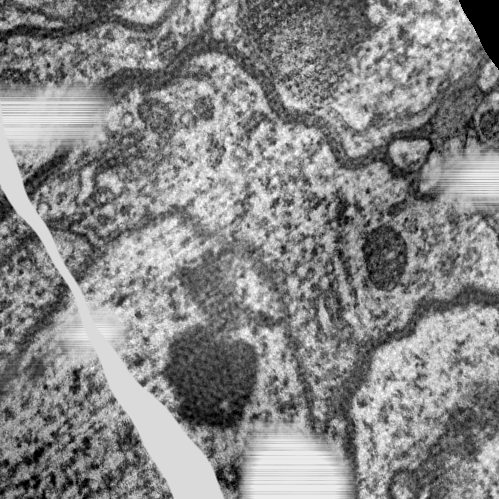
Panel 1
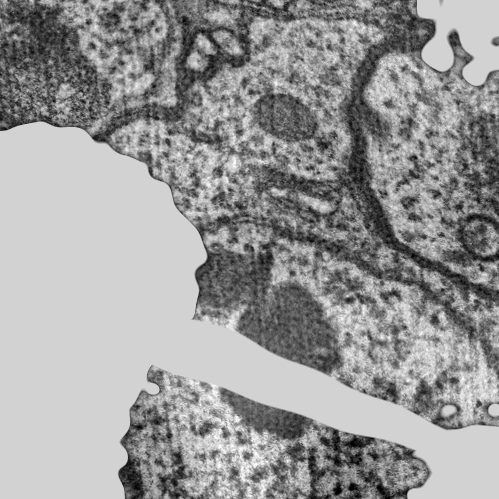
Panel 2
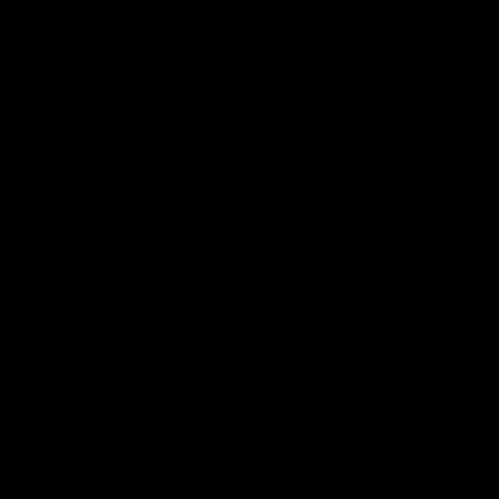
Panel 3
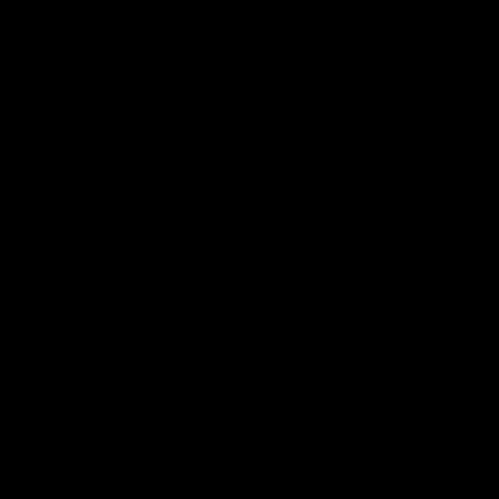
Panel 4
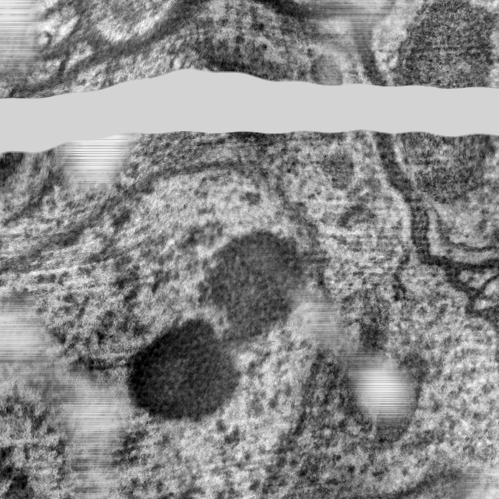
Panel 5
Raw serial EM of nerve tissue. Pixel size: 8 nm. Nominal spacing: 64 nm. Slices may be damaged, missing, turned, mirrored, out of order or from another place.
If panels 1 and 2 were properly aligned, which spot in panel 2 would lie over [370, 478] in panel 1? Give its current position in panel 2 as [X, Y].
[456, 262]

